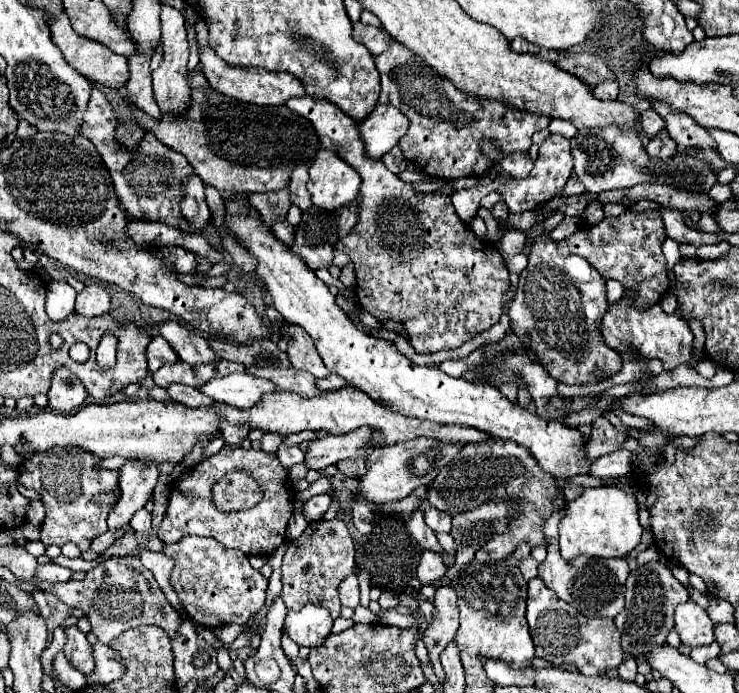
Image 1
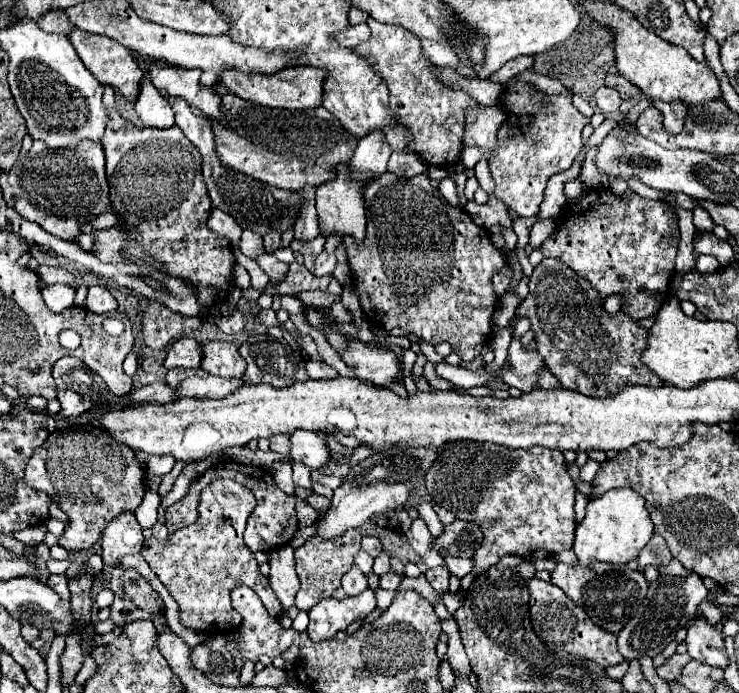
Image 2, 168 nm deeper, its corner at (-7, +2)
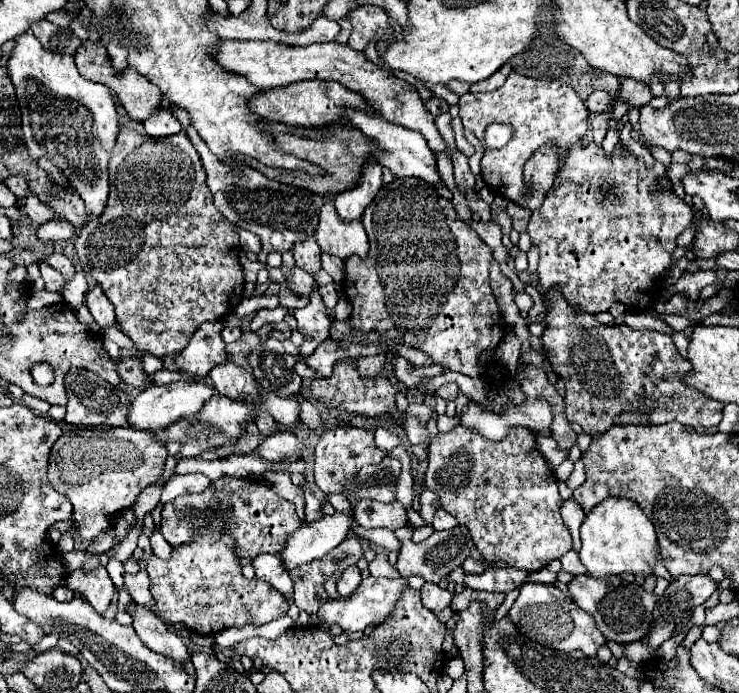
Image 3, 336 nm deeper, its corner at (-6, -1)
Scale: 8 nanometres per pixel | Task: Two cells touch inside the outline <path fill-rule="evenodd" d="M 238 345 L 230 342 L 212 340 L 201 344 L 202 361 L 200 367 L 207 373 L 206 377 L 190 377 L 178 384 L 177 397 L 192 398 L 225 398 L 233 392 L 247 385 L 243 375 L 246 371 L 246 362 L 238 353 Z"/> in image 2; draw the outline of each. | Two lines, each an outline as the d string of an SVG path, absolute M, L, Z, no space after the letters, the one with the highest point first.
M212 340L201 344L202 361L200 367L207 375L231 379L241 379L246 371L246 362L238 353L238 345Z
M206 375L206 377L190 377L178 384L177 397L192 398L225 398L247 385L245 377L231 379Z

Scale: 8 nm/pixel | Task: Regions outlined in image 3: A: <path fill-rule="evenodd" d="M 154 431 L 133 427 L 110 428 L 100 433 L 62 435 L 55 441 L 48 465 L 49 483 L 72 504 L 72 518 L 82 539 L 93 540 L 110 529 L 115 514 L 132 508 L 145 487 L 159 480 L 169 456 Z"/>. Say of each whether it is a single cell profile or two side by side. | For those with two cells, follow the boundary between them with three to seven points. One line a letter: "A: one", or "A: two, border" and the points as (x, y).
A: one

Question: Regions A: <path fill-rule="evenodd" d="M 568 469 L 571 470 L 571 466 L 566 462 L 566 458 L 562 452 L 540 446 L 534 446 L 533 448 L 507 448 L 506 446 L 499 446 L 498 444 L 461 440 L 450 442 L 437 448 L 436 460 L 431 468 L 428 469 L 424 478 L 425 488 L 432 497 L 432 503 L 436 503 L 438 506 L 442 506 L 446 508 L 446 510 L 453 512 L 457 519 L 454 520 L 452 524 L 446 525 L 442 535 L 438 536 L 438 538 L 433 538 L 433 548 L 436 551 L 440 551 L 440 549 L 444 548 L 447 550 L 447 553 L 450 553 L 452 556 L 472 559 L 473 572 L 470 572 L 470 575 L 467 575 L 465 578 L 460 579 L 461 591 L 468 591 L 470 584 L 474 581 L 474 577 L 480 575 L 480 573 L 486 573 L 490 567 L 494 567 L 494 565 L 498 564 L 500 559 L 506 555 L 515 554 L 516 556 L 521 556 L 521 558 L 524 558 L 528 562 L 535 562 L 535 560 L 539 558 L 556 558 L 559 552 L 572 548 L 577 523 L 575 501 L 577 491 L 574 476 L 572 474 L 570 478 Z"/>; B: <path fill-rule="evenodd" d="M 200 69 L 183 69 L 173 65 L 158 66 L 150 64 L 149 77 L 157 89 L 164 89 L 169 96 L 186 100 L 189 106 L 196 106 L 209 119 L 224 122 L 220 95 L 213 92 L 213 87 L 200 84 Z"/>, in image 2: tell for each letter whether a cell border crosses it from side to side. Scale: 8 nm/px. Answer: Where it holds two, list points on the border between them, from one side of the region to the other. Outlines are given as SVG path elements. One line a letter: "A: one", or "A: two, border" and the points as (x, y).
A: two, border (457, 519), (474, 521), (483, 531), (483, 539), (471, 558)
B: one

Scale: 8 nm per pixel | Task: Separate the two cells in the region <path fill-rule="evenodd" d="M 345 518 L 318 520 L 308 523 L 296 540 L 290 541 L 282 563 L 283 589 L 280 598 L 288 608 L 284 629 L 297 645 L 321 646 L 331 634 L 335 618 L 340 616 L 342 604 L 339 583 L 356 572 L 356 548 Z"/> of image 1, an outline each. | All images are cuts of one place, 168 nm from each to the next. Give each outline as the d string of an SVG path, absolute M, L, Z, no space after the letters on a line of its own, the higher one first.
M341 516L333 520L322 519L308 523L303 534L290 541L282 561L283 589L280 595L288 611L299 611L311 603L328 608L333 619L340 616L339 583L356 572L356 548L349 531L345 518Z
M309 603L299 611L288 611L284 629L299 647L314 648L331 634L333 621L328 608Z

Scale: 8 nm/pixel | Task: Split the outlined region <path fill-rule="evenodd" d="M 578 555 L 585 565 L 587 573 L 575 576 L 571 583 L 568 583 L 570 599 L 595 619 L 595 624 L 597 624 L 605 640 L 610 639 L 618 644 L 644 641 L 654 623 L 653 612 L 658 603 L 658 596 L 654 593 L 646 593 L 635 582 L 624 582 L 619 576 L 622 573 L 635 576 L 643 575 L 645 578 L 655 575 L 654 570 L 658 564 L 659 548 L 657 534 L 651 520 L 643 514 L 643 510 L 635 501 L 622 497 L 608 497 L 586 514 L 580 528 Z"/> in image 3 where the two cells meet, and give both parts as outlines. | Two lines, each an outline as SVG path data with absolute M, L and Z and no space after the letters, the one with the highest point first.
M608 497L605 501L596 505L594 509L585 516L580 528L580 544L578 546L578 555L581 562L585 565L588 575L594 578L610 577L610 575L620 576L622 573L651 577L654 574L655 567L658 564L659 548L655 527L651 520L643 514L641 507L622 497Z
M581 574L568 583L570 599L595 619L595 624L605 640L615 641L618 644L631 643L632 641L644 641L653 626L653 612L658 603L658 596L654 593L646 593L635 582L624 582L617 575L610 577L594 578L591 575Z

